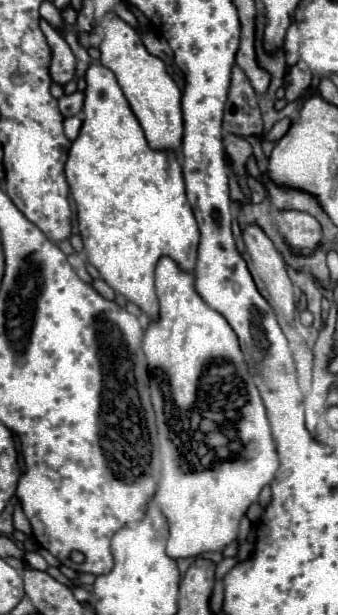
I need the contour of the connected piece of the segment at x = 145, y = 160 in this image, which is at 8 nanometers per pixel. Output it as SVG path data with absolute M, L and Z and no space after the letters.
M92 62L86 70L86 98L84 98L84 122L82 122L82 130L80 130L80 136L74 140L72 148L70 148L70 156L68 156L68 162L66 162L66 180L68 180L68 186L70 186L70 194L76 202L76 212L78 212L78 230L80 230L80 236L82 236L82 242L84 242L84 254L88 256L88 262L100 272L102 280L116 292L116 294L122 294L128 302L134 303L147 317L138 318L144 334L150 325L150 322L158 320L158 302L156 302L156 292L154 292L154 268L158 264L158 260L162 256L170 256L184 272L192 272L194 270L194 264L196 264L196 248L198 248L198 240L200 240L200 234L198 234L198 226L196 226L196 218L192 214L192 208L186 200L186 192L184 192L184 180L182 180L182 168L180 168L180 162L176 158L176 152L172 150L162 150L162 152L156 152L156 150L150 150L148 144L146 144L146 138L144 138L144 132L142 132L142 126L140 122L136 120L134 112L130 110L130 104L126 100L126 96L122 94L118 82L116 82L116 76L112 74L112 70L108 70L106 66L102 66L100 62Z

